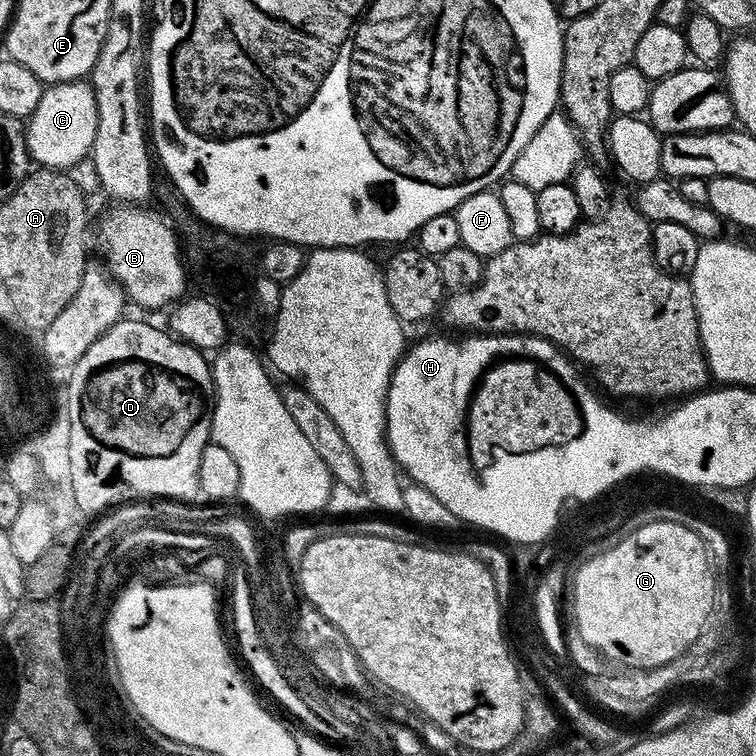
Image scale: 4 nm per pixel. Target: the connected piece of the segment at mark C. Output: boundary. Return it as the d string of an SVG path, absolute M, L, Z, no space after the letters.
M73 82L45 87L42 102L38 102L38 110L34 110L34 114L26 124L28 155L39 167L67 170L74 162L85 159L91 153L97 127L98 107L95 106L91 83Z

